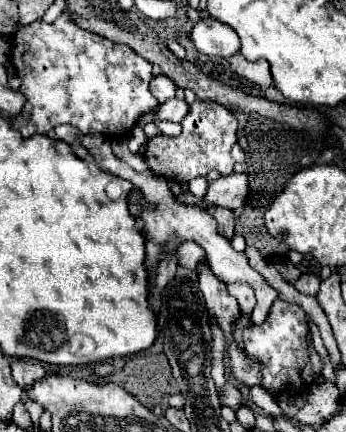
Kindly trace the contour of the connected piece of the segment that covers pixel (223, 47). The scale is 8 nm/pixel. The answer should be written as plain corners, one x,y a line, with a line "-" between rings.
200,19
190,39
194,47
208,57
232,57
240,51
240,39
232,27
226,27
226,23
218,23
216,19

